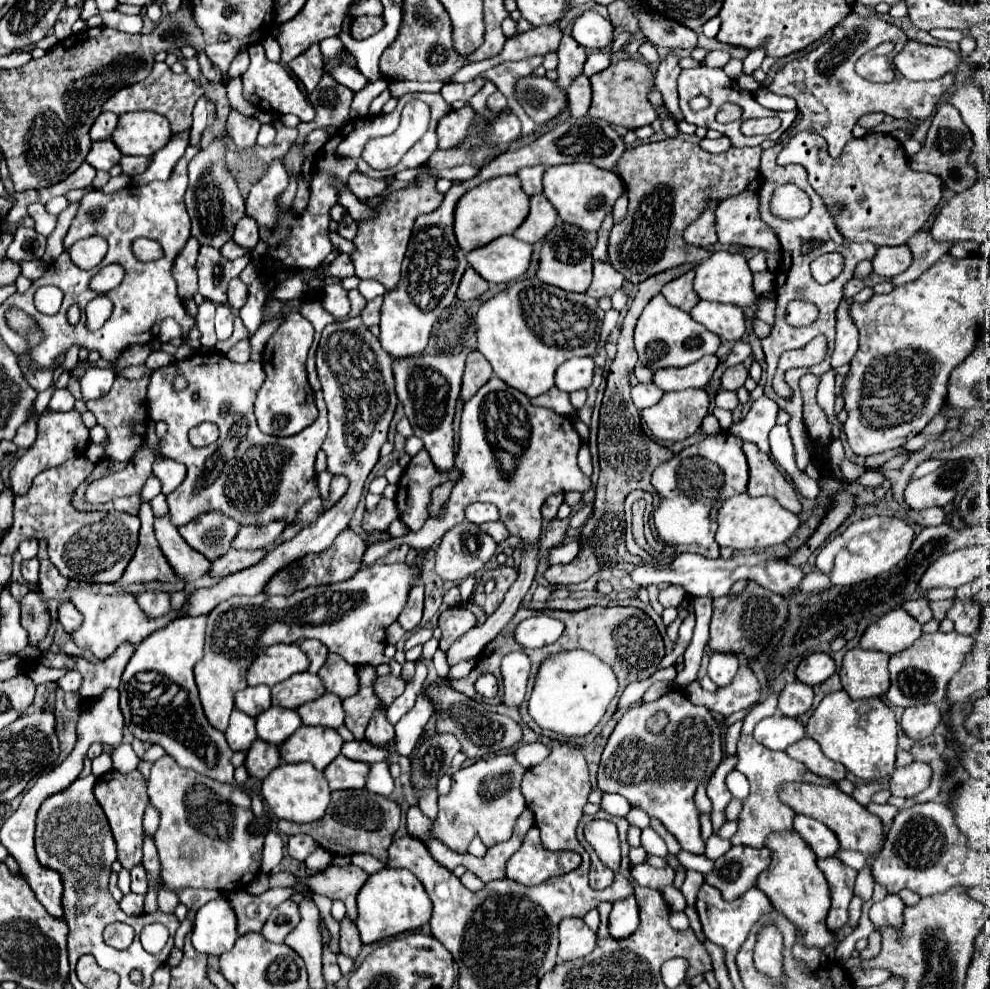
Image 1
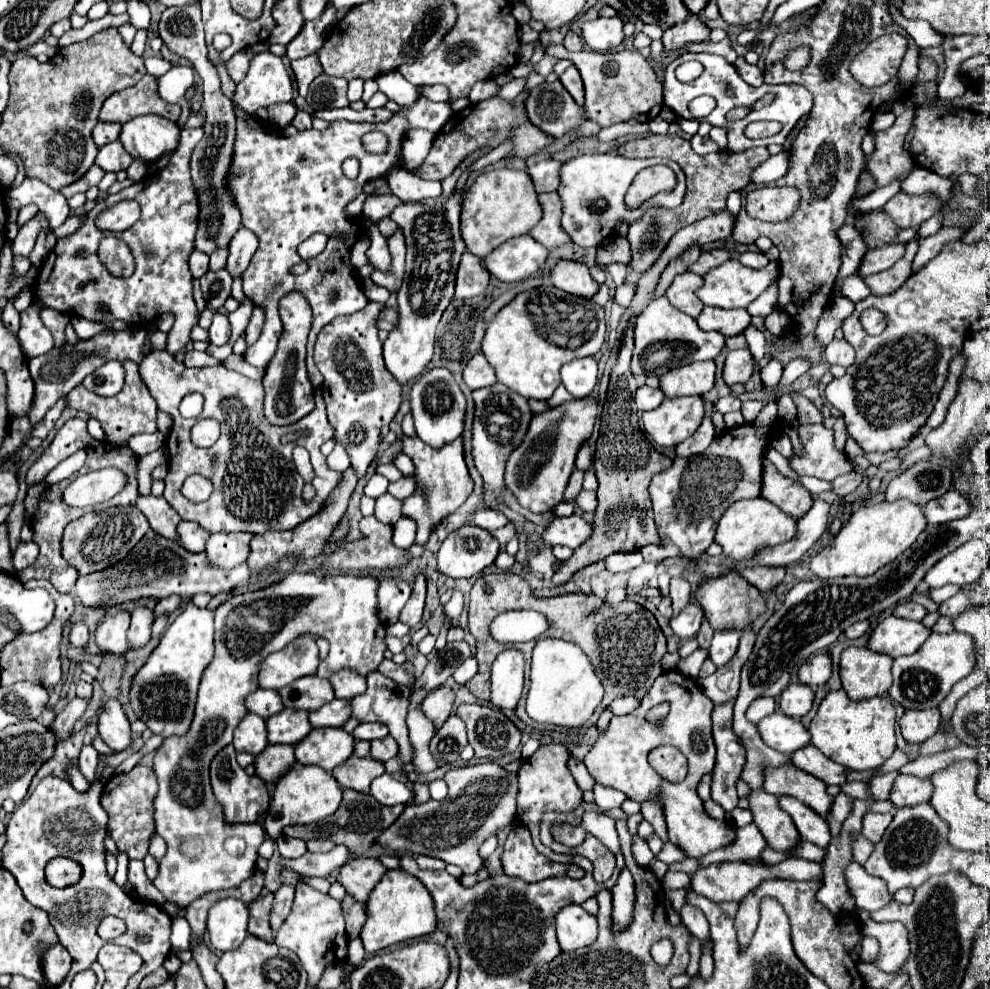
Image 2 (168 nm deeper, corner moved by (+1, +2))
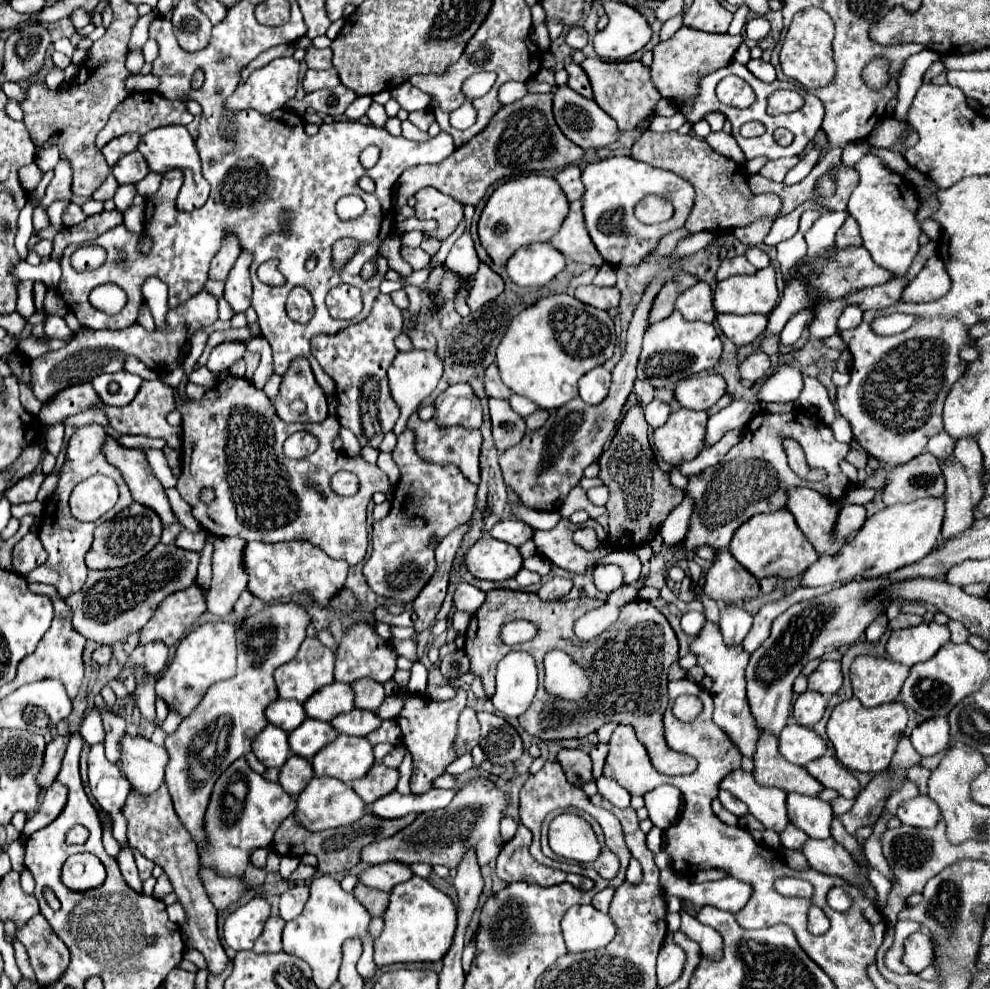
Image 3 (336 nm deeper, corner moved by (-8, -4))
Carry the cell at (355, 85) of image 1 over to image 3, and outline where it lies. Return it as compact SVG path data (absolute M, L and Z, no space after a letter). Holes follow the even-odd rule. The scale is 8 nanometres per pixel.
M364 95L364 97L356 97L354 103L344 111L344 115L346 115L350 121L358 121L362 115L366 115L370 103L372 103L372 97L368 97L368 95Z

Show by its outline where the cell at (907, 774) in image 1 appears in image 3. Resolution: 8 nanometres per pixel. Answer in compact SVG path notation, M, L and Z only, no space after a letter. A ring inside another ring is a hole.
M918 795L906 801L898 809L898 819L904 825L926 829L926 827L934 827L942 819L942 813L940 813L940 807L928 795Z

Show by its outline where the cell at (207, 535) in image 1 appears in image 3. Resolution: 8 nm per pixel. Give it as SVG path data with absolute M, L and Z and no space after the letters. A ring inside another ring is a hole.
M186 529L180 531L180 535L176 537L176 547L180 549L186 549L186 551L202 551L204 547L204 541L206 541L206 531L198 531L198 533L190 533Z

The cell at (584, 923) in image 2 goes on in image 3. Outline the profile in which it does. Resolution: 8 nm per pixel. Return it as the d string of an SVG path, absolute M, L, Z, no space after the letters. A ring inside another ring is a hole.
M574 905L562 919L562 933L568 951L580 953L606 947L616 935L616 925L592 905Z

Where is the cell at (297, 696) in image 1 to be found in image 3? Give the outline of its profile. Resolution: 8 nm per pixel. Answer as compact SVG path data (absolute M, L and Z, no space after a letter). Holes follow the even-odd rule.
M330 683L304 703L306 715L320 721L332 721L340 713L354 709L354 689L348 683Z

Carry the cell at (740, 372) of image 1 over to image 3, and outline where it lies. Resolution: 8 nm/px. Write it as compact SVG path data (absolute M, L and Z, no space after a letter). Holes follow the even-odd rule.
M756 351L748 359L744 359L744 363L740 363L738 369L740 369L740 377L756 383L762 377L766 377L766 373L770 369L770 357L762 351Z

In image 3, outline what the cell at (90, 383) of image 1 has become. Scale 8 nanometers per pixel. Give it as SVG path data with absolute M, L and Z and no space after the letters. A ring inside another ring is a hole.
M116 371L116 373L108 373L108 375L98 375L92 379L92 385L94 385L96 393L100 395L100 399L104 403L116 405L116 407L128 405L136 397L140 383L142 383L142 379L128 371Z

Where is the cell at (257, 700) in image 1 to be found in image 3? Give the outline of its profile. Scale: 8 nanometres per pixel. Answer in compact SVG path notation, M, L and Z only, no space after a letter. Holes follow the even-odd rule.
M276 699L268 709L266 709L266 717L272 725L284 729L284 731L294 731L296 727L300 727L306 719L306 711L304 705L298 701L284 701L284 699Z

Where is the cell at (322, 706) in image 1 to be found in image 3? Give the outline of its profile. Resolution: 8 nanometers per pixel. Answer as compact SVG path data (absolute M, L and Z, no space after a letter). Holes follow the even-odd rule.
M352 709L350 713L338 715L332 721L332 727L336 727L336 731L344 733L344 735L358 735L358 737L366 737L368 733L376 731L380 727L382 719L372 713L372 711L362 711L362 709Z

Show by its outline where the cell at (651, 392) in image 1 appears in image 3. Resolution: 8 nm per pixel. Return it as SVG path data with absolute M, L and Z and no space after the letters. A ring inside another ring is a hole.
M654 399L654 401L644 409L646 423L648 423L652 429L664 425L666 419L668 419L668 415L670 415L670 405L666 405L666 403L658 401L658 399Z

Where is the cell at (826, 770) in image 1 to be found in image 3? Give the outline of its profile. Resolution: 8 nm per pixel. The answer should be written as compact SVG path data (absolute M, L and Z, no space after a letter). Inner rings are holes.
M824 755L824 757L808 763L806 771L814 779L818 779L824 787L834 789L840 797L856 799L856 795L860 793L858 779L846 767L842 767L832 755Z

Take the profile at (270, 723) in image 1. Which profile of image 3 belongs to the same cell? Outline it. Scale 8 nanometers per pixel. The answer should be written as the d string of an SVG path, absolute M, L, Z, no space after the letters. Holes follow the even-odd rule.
M306 719L296 731L288 735L290 749L294 755L312 759L322 747L332 743L340 733L326 721Z

